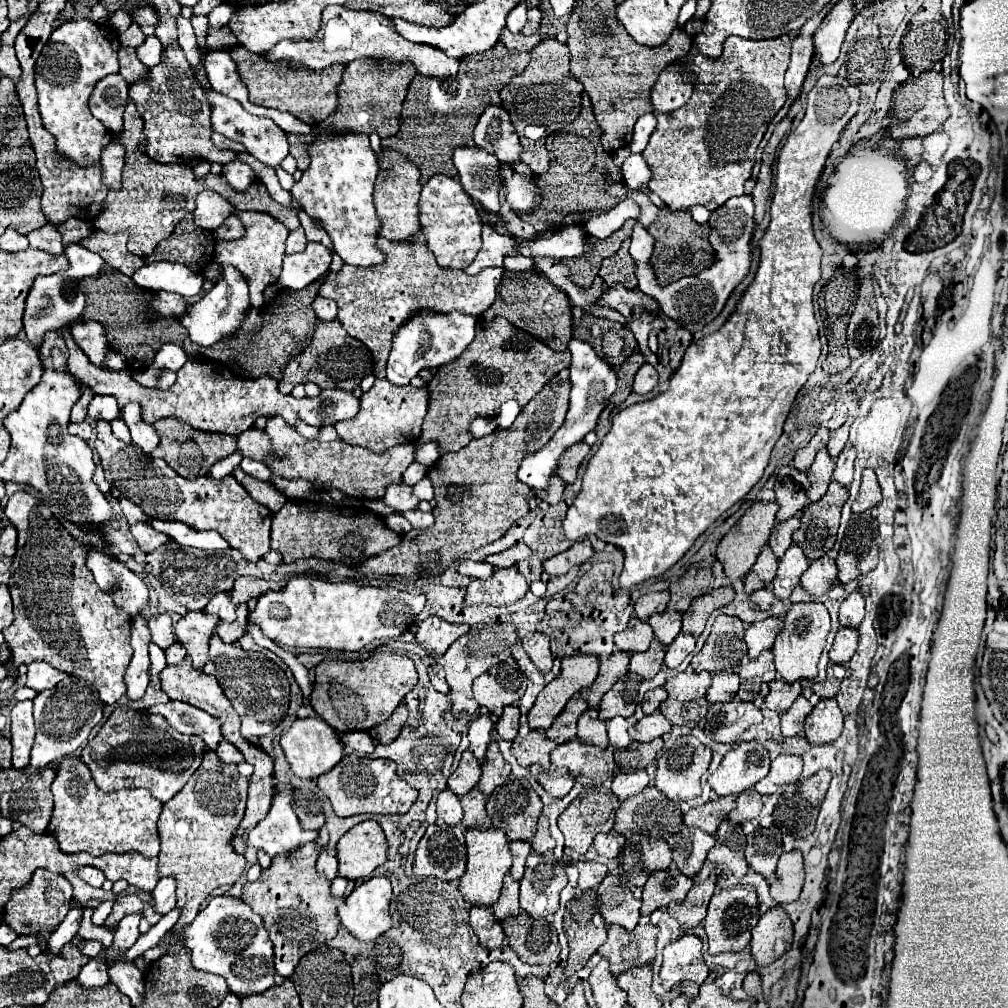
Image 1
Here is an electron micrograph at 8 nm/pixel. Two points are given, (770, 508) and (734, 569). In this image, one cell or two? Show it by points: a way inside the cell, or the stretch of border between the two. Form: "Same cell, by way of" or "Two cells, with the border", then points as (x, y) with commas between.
Same cell, by way of (757, 539)

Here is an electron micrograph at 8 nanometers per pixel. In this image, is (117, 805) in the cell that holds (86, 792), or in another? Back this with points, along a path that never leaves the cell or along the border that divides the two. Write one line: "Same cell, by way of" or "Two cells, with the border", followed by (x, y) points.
Same cell, by way of (101, 799)

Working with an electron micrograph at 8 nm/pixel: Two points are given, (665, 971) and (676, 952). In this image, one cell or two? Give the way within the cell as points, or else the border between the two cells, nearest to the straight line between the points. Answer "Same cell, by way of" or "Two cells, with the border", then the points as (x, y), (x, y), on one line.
Same cell, by way of (673, 960)

